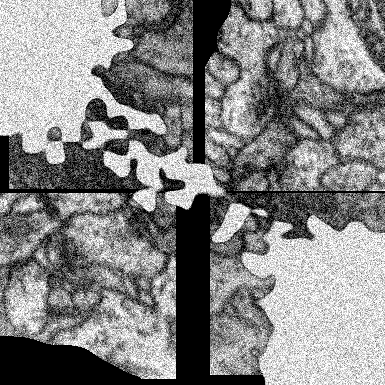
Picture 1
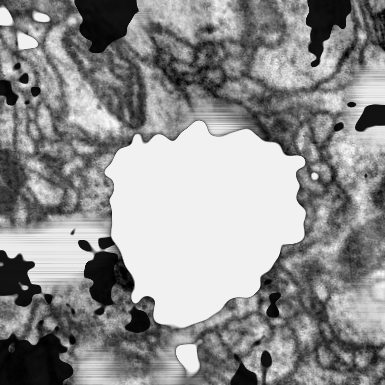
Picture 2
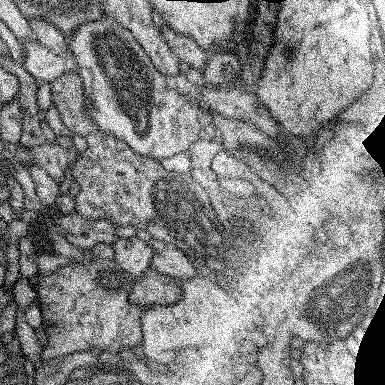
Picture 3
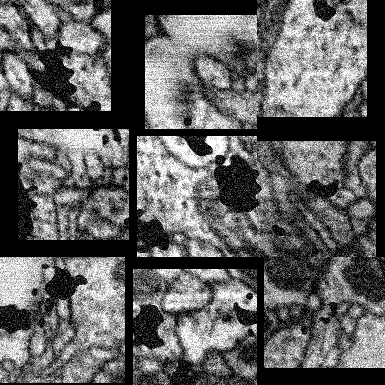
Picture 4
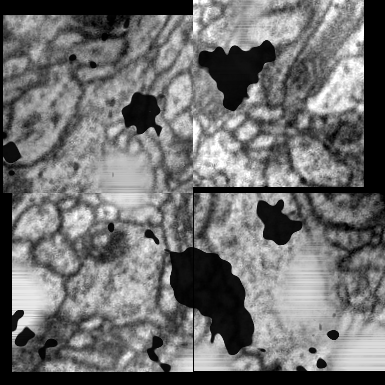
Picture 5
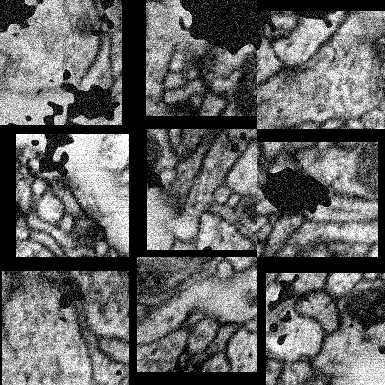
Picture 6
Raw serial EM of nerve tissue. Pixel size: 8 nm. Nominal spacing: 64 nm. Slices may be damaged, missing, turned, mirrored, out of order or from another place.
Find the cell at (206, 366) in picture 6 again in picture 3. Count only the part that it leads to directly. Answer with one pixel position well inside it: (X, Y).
(3, 86)

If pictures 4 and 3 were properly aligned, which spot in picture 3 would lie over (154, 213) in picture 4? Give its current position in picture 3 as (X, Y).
(114, 212)

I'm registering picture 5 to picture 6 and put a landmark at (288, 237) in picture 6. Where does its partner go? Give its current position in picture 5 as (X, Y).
(11, 87)

